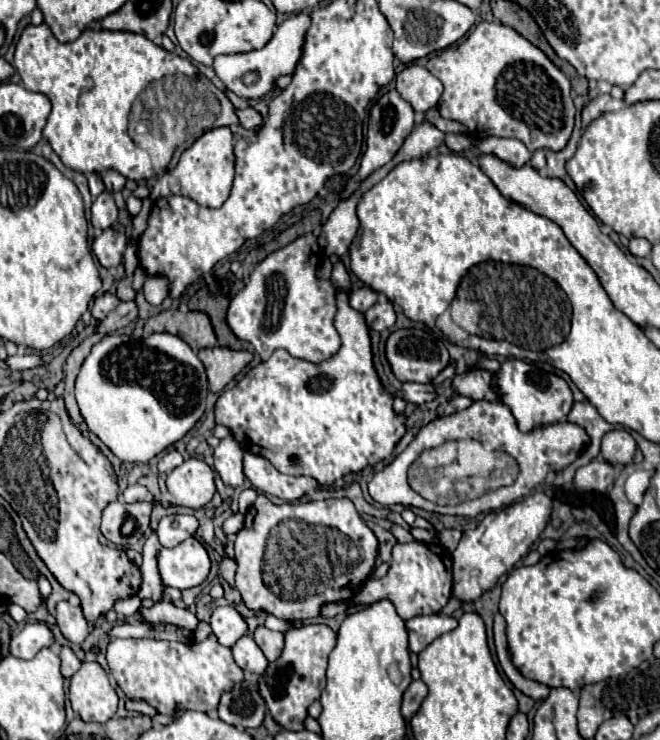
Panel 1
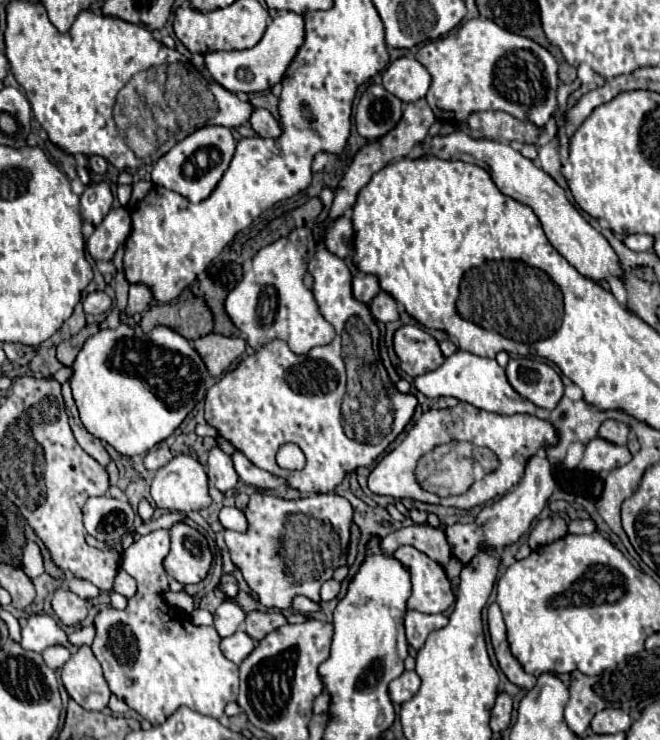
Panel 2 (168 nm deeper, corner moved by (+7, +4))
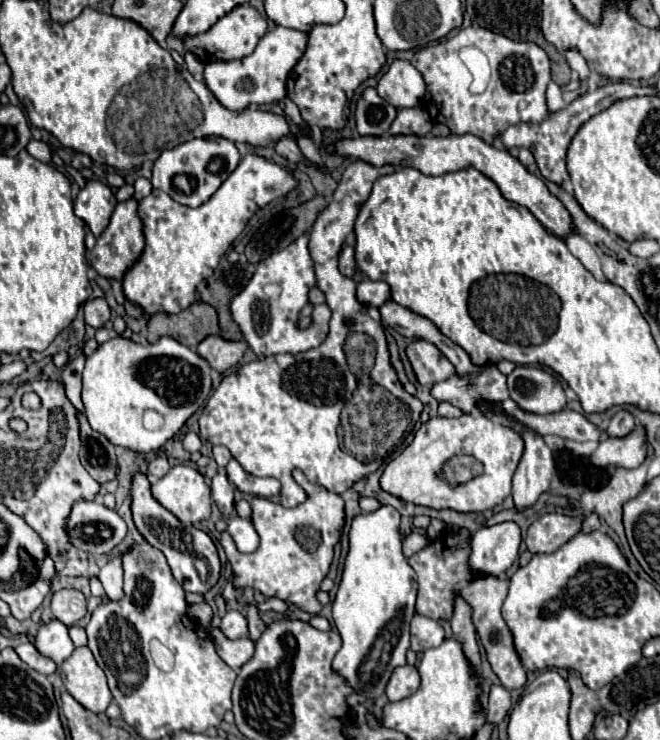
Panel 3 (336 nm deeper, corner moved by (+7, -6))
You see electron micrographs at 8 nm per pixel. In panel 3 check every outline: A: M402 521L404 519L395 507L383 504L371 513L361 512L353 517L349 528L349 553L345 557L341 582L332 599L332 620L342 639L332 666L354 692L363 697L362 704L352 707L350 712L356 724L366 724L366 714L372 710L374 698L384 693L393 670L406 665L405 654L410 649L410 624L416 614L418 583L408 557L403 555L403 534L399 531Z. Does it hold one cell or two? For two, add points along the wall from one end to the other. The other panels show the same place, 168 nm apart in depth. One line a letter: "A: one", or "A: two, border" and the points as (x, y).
A: one

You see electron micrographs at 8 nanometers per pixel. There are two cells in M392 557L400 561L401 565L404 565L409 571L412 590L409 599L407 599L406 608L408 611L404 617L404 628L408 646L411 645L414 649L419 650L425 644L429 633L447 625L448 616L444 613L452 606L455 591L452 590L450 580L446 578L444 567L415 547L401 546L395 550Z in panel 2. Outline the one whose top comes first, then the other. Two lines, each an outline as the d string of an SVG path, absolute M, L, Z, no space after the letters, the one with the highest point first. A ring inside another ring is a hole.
M410 545L399 547L392 557L409 571L412 590L407 599L408 610L444 614L452 606L455 591L442 565Z
M415 610L406 611L404 619L407 644L417 650L423 647L429 633L445 627L448 622L446 614L425 614Z

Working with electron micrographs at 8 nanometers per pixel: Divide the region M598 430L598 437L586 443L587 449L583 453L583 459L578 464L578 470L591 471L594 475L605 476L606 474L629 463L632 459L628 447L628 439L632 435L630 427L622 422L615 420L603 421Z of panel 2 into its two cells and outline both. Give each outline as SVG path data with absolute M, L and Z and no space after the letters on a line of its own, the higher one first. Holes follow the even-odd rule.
M606 420L600 426L598 437L601 439L613 445L626 446L628 444L628 439L632 435L628 425L617 420Z
M595 437L586 445L587 449L577 468L580 471L591 471L594 475L605 476L632 459L627 446L613 445L601 437Z

